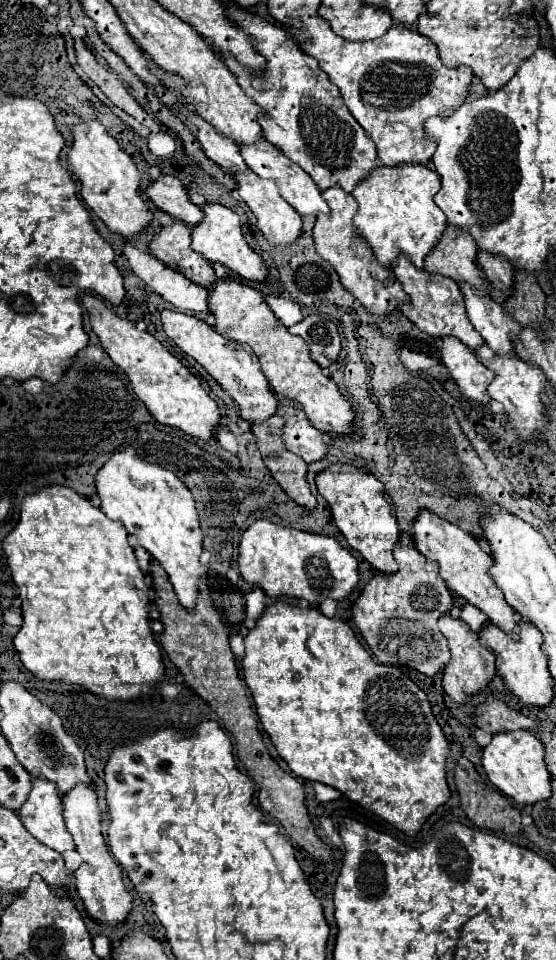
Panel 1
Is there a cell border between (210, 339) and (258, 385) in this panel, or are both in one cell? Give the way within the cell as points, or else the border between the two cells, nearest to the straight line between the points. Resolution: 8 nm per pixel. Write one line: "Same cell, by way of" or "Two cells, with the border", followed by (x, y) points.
Same cell, by way of (253, 381)

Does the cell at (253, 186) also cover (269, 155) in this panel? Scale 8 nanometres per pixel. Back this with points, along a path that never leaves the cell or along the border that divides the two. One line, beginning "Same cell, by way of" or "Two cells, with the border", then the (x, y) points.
Two cells, with the border (249, 169), (260, 178), (273, 180), (279, 195), (302, 217)

